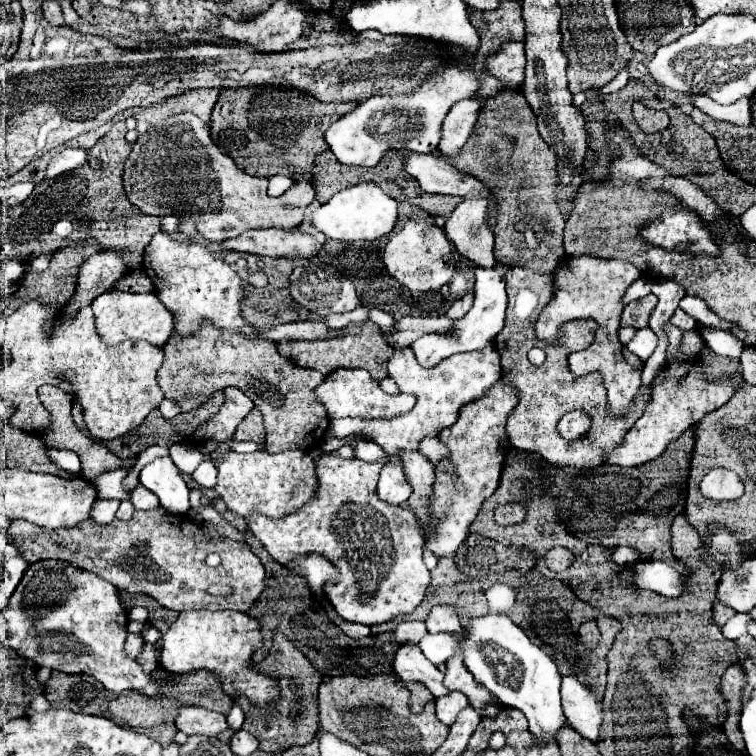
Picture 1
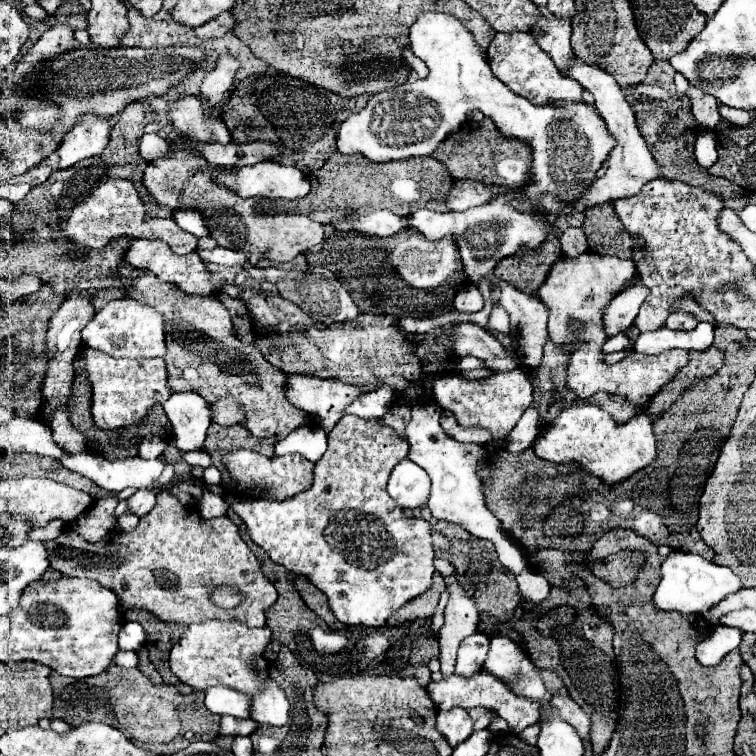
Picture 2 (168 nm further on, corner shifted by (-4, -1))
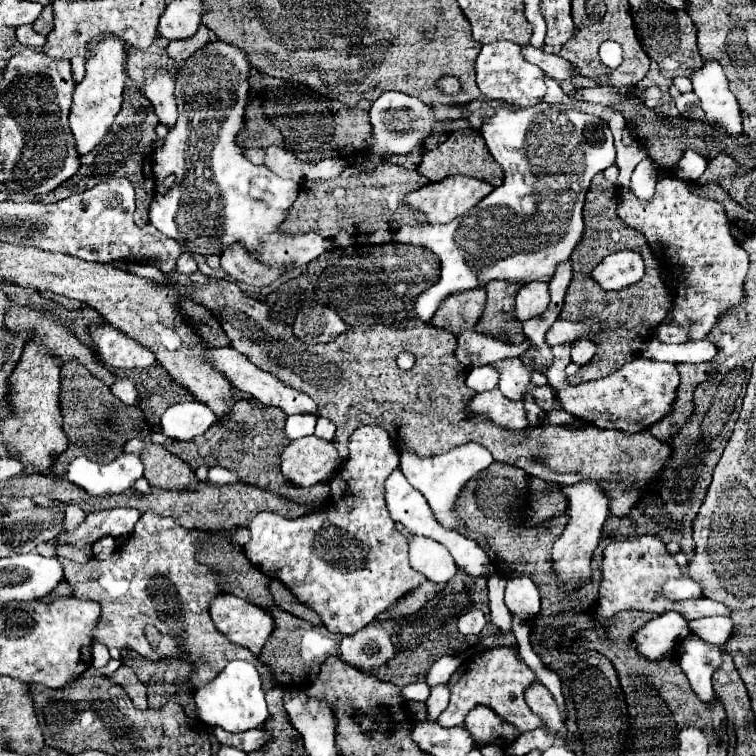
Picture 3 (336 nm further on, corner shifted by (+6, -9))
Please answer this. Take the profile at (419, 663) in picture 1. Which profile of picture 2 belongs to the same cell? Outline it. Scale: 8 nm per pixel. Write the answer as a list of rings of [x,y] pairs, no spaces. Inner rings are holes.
[[[478,670],[478,672],[476,672],[474,676],[470,676],[470,678],[450,676],[448,680],[442,678],[442,680],[438,680],[438,682],[431,682],[427,687],[427,692],[440,710],[444,710],[444,708],[448,710],[448,708],[454,708],[454,706],[462,706],[462,708],[466,708],[466,710],[476,708],[476,706],[488,708],[488,710],[500,714],[500,716],[508,722],[508,726],[510,726],[510,730],[512,730],[514,734],[518,734],[520,730],[524,730],[526,726],[538,722],[538,718],[540,718],[540,712],[538,712],[540,706],[538,706],[536,702],[512,694],[512,690],[510,690],[504,682],[500,684],[498,678],[488,676],[484,670]]]

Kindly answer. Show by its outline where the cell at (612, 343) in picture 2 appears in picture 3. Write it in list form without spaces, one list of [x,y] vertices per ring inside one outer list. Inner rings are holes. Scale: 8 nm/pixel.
[[[576,340],[572,344],[572,362],[584,366],[586,362],[590,362],[590,356],[594,356],[594,352],[596,352],[596,344],[590,344],[588,340]]]

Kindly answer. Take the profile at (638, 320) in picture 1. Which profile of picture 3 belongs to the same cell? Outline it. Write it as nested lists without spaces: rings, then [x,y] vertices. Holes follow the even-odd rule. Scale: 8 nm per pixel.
[[[664,178],[658,182],[656,196],[650,202],[638,200],[632,192],[622,192],[618,216],[626,226],[646,236],[662,264],[676,268],[678,278],[672,320],[688,330],[688,340],[706,338],[726,310],[744,304],[742,288],[748,272],[748,254],[730,236],[730,222],[722,204],[692,194],[688,182],[680,178]]]

